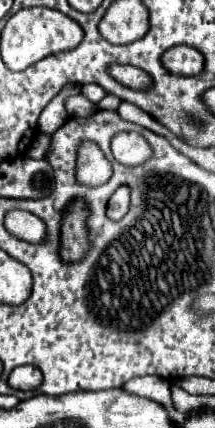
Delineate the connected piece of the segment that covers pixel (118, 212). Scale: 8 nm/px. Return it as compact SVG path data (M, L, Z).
M121 186L113 192L113 196L107 202L107 218L109 220L121 220L129 210L129 188Z

